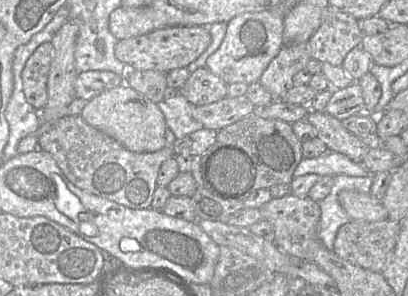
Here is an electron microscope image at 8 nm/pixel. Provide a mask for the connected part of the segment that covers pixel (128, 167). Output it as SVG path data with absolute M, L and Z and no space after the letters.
M68 115L55 122L41 124L38 133L39 149L50 153L66 178L76 187L97 196L109 199L132 209L151 207L153 194L157 188L157 176L164 161L175 156L173 148L164 148L150 153L132 152L107 134L92 127L80 115Z

